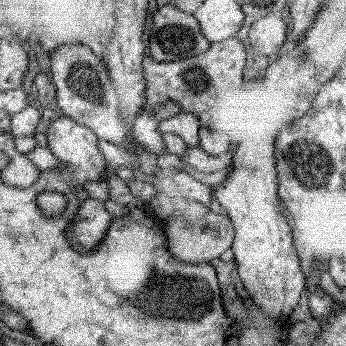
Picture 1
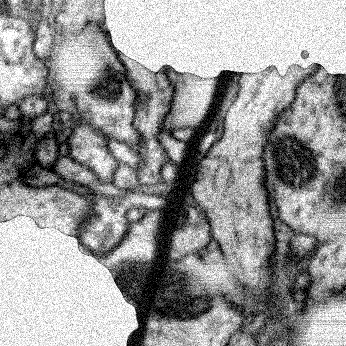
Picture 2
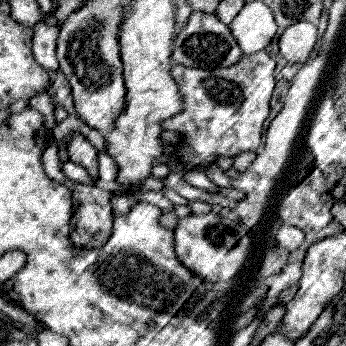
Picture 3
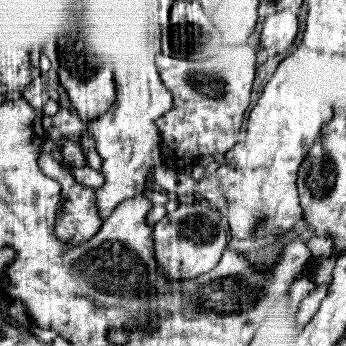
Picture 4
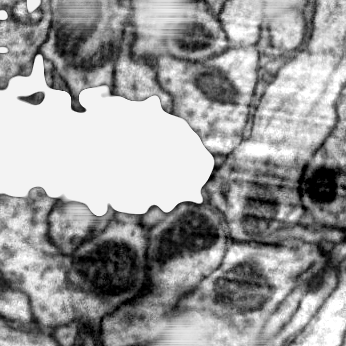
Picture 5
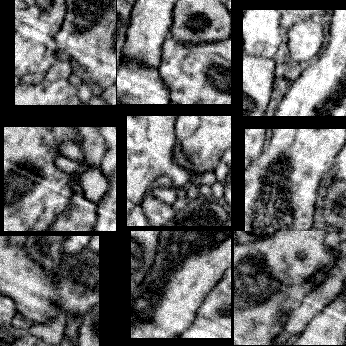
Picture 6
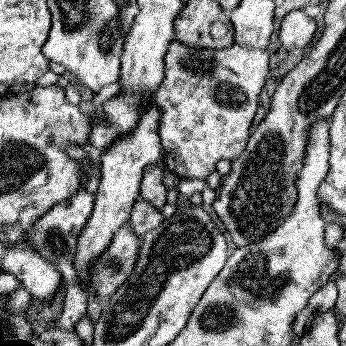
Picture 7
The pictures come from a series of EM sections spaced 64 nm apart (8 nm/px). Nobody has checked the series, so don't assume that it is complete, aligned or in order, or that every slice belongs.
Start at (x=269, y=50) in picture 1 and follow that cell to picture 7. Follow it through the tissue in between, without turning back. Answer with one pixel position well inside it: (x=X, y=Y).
(x=297, y=29)

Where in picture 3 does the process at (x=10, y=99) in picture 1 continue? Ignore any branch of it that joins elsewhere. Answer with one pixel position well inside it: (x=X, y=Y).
(x=43, y=104)

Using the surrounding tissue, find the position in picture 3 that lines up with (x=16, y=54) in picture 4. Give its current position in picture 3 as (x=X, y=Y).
(x=25, y=58)

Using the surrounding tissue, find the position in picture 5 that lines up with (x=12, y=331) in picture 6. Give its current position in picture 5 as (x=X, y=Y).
(x=29, y=326)

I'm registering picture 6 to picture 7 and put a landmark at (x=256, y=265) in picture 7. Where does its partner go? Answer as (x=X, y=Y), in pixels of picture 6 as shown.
(x=258, y=263)

